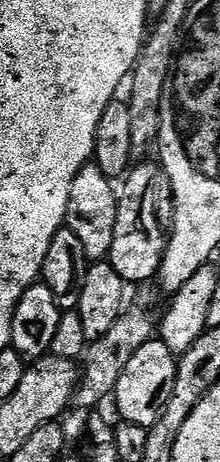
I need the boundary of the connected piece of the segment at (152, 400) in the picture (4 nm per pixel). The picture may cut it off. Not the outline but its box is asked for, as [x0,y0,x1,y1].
[112,337,178,429]

